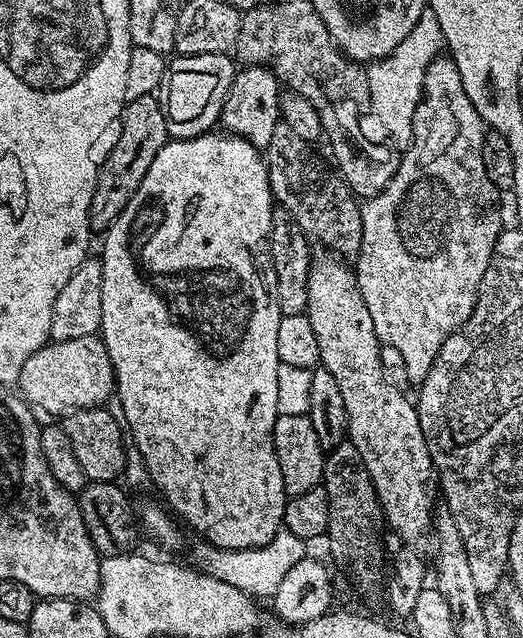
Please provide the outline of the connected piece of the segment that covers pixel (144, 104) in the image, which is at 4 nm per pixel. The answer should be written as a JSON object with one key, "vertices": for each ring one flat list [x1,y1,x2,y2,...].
{"vertices":[[158,95,142,96,127,100,123,105,123,114,117,121,120,136,116,138,111,153,99,164,97,186,93,190,93,198,89,206,89,222,92,233,99,234,108,228,125,210,129,198,141,186,149,166,153,166,153,158,168,142,167,127,163,105]]}

